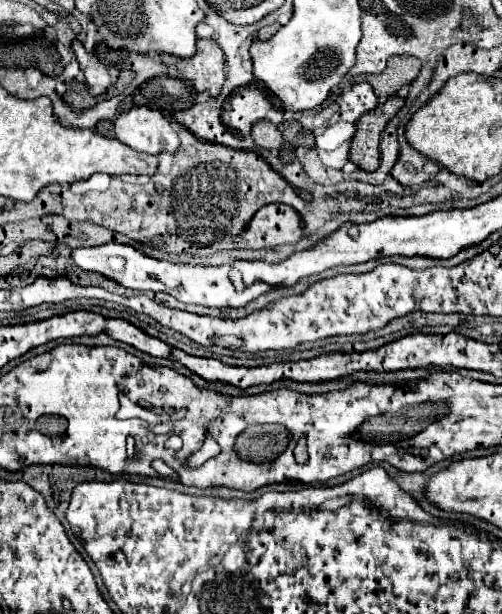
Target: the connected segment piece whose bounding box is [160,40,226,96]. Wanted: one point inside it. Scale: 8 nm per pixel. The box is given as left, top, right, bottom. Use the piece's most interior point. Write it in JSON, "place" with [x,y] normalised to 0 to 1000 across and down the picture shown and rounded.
{"place":[410,114]}

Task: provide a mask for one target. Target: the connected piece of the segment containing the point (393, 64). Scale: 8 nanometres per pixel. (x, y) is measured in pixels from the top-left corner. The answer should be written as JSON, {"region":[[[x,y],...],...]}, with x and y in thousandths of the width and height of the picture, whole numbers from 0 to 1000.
{"region":[[[781,91],[761,121],[713,124],[713,134],[733,134],[753,160],[785,156],[801,140],[821,137],[837,117],[837,98],[825,91]]]}

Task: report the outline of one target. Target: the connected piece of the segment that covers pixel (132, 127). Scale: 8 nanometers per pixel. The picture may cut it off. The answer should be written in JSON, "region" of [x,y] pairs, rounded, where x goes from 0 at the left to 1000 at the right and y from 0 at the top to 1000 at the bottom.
{"region":[[[267,173],[227,195],[231,225],[259,241],[291,251],[319,251],[327,244],[351,248],[359,228],[339,199],[303,176]]]}

